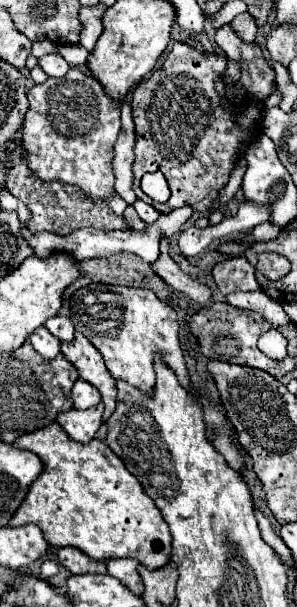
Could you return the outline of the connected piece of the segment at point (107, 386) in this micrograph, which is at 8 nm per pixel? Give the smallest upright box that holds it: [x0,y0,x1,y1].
[62,332,116,422]

